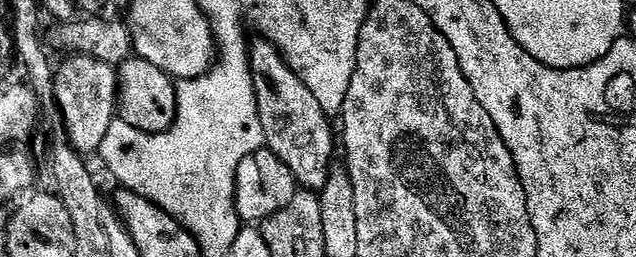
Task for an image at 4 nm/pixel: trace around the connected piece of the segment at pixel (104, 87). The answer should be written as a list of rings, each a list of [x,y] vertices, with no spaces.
[[[76,54],[66,59],[63,67],[59,66],[55,77],[57,104],[63,113],[63,125],[72,146],[80,152],[98,151],[101,140],[105,140],[105,132],[109,132],[109,124],[117,117],[117,99],[119,97],[119,76],[116,67],[105,64],[101,60],[93,60],[84,54]]]

